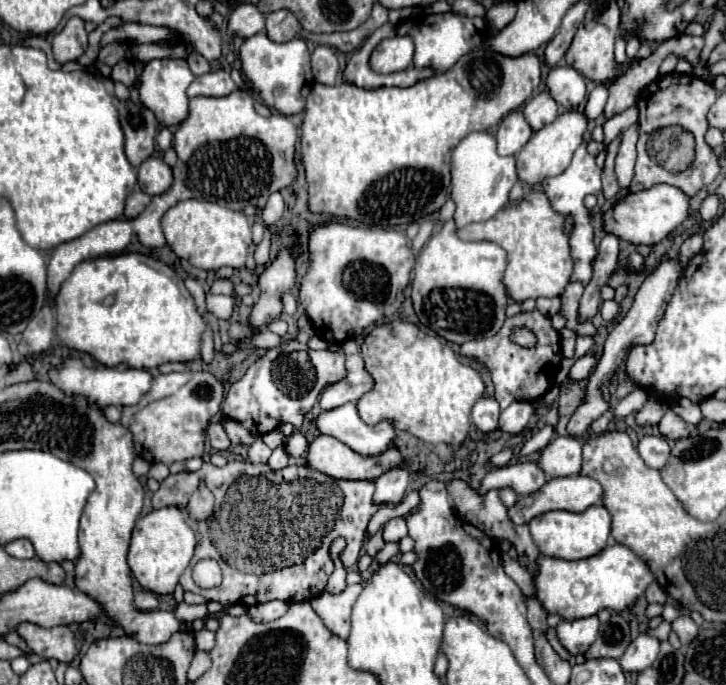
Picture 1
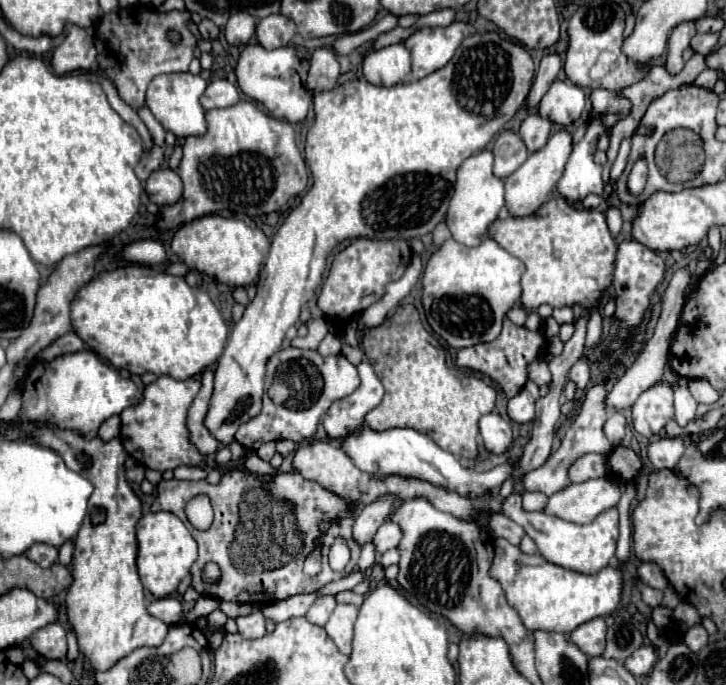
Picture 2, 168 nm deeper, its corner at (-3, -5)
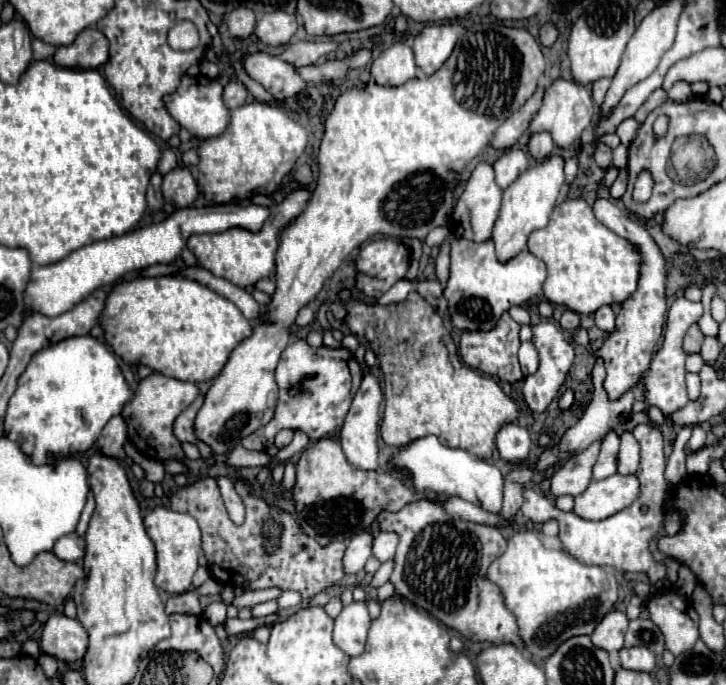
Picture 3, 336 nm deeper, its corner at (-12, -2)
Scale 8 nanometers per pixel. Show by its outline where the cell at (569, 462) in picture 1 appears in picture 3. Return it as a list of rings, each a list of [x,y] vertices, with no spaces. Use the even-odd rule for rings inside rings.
[[[608,432],[602,440],[602,448],[600,448],[600,456],[594,464],[592,470],[592,478],[594,480],[602,480],[608,478],[612,474],[616,474],[616,466],[618,466],[618,444],[620,438],[614,432]]]

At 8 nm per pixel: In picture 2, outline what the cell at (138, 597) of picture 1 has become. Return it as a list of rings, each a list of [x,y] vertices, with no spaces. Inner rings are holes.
[[[165,597],[165,599],[155,599],[149,603],[149,613],[157,619],[161,619],[167,625],[175,625],[183,619],[183,607],[177,597]]]

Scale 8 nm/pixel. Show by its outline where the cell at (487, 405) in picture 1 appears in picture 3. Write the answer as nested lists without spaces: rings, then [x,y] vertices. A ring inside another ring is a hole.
[[[516,422],[504,424],[496,434],[496,446],[498,446],[500,456],[512,464],[526,460],[530,452],[530,444],[532,440],[530,440],[528,430],[518,426]]]

